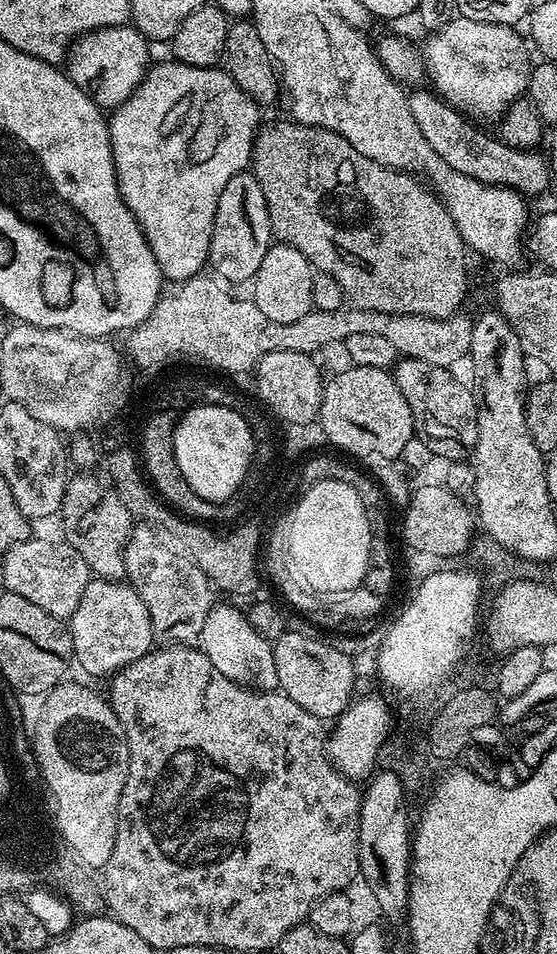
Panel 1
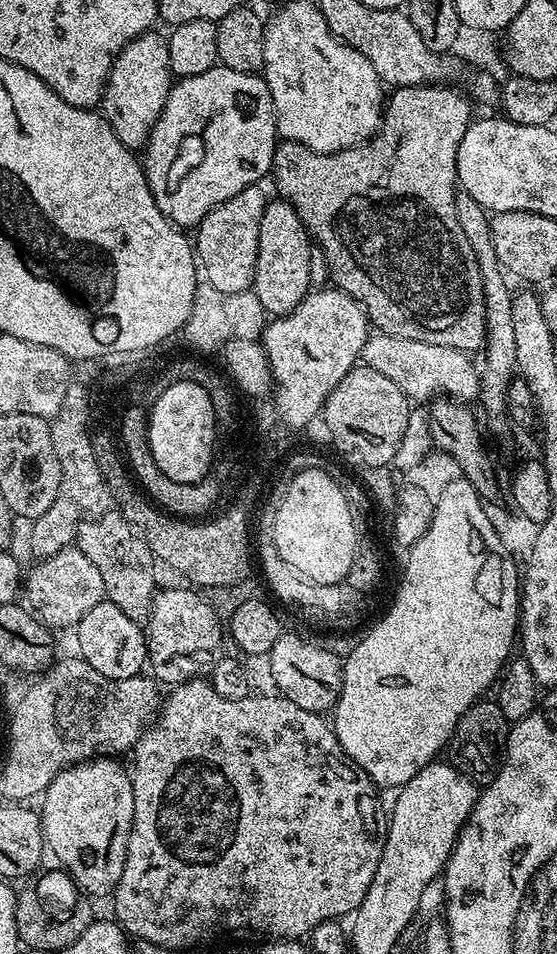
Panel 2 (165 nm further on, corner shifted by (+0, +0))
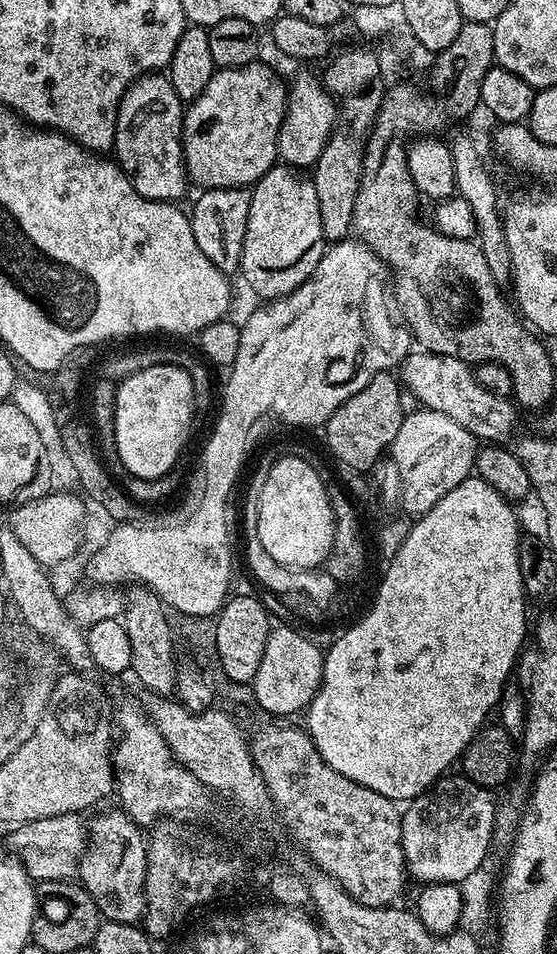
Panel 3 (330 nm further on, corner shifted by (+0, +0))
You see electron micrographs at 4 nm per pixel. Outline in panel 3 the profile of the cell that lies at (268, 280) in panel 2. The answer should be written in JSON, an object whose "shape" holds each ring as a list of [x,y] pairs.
{"shape":[[[273,166],[256,181],[251,194],[239,275],[261,296],[261,301],[271,302],[298,290],[324,257],[326,241],[318,210],[318,190],[314,190],[314,182],[303,171],[291,166]]]}

